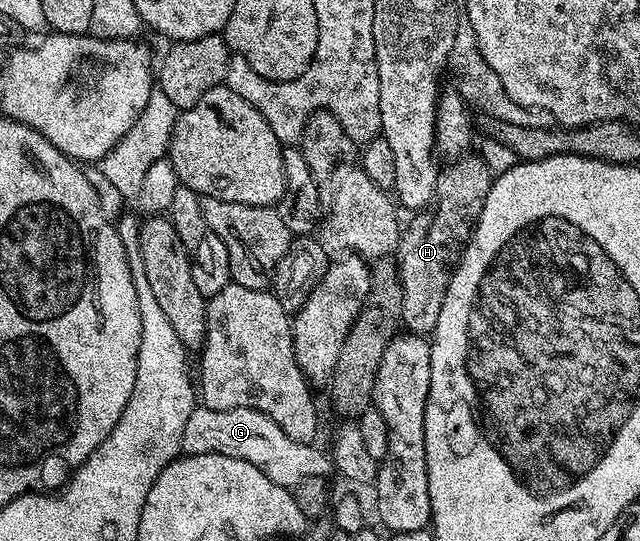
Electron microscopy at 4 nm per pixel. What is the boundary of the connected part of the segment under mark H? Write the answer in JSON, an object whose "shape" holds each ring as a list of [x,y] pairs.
{"shape":[[[467,154],[451,160],[438,174],[434,198],[428,205],[428,210],[417,213],[418,216],[410,225],[405,225],[398,241],[396,263],[400,282],[402,283],[402,323],[401,327],[410,334],[433,333],[436,322],[440,318],[440,306],[444,306],[444,294],[450,285],[450,276],[458,263],[462,250],[470,240],[477,224],[484,202],[490,193],[492,175],[490,168],[478,154]]]}

